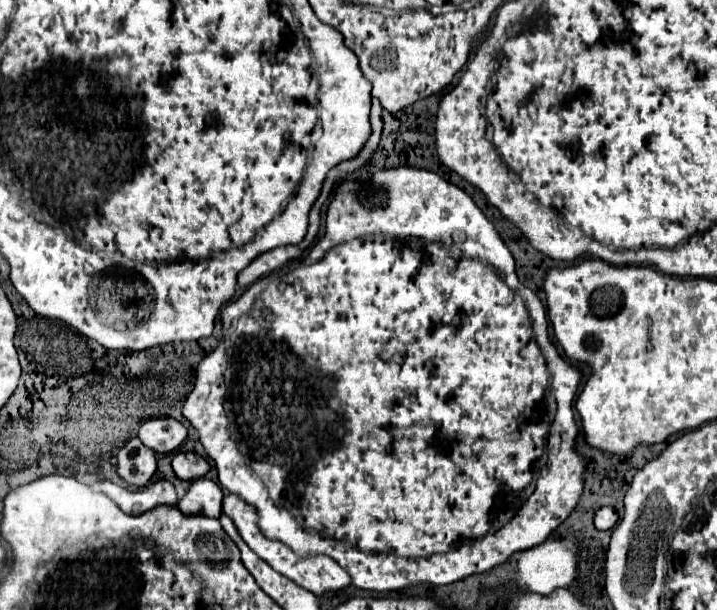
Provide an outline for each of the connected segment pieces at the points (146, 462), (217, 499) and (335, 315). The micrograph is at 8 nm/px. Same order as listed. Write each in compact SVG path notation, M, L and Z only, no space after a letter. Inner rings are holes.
M131 438L117 454L117 474L135 488L149 484L157 470L157 460L153 450L141 444L139 438Z
M197 478L197 480L191 482L191 488L181 498L177 508L185 516L205 514L209 518L219 518L219 514L221 514L221 498L223 498L223 492L213 480Z
M391 168L391 170L383 170L383 172L377 172L375 176L373 176L373 180L367 180L367 182L357 182L357 180L347 180L347 182L343 182L341 184L341 188L337 190L337 194L335 194L335 198L333 198L333 202L329 204L329 210L327 210L327 218L325 218L325 234L317 240L317 244L309 250L311 254L313 252L321 252L321 256L317 254L317 256L313 256L311 260L315 260L315 262L299 262L295 268L291 266L287 266L285 270L275 270L275 272L271 272L269 276L265 276L265 278L261 278L261 280L257 280L237 302L235 302L235 306L233 306L233 326L231 326L231 330L233 330L233 340L235 340L235 344L233 344L233 352L229 350L229 344L227 344L227 340L223 340L221 342L221 346L217 346L209 356L205 356L203 360L201 360L201 364L197 366L197 378L195 378L195 388L193 388L193 392L187 396L187 400L185 400L185 404L183 404L183 416L193 424L193 428L199 432L199 440L201 440L201 444L203 444L203 448L205 448L205 452L207 452L207 456L215 462L215 468L217 468L217 472L219 472L219 482L221 482L221 486L223 488L227 488L231 494L237 494L239 498L243 498L245 502L251 502L251 504L255 504L257 508L259 508L259 528L261 528L261 532L267 536L267 538L273 538L273 540L281 540L281 542L285 542L287 546L291 546L297 554L301 554L301 556L313 556L313 554L327 554L327 556L331 556L333 560L337 560L339 562L339 566L343 568L343 570L347 570L349 572L349 576L351 576L351 582L357 586L357 588L361 588L361 590L375 590L375 592L391 592L391 590L401 590L401 588L407 588L407 586L411 586L411 584L417 584L417 582L429 582L429 584L437 584L437 586L443 586L443 582L447 582L447 584L451 584L451 582L455 582L455 580L459 580L459 578L465 578L465 576L471 576L471 574L477 574L477 572L485 572L485 570L489 570L489 568L493 568L493 566L497 566L497 564L501 564L501 562L505 562L513 552L519 552L519 550L527 550L527 548L533 548L533 546L537 546L537 544L541 544L569 514L571 514L571 510L575 508L575 504L579 502L579 496L581 496L581 490L583 490L583 478L581 478L581 474L583 474L583 470L585 470L585 460L579 456L579 454L575 454L575 450L573 450L573 444L575 444L575 436L577 436L577 426L575 426L575 422L573 422L573 412L571 412L571 400L573 400L573 396L575 396L575 390L577 390L577 384L579 384L579 378L581 378L581 374L579 374L579 370L577 368L573 368L571 364L567 364L567 360L563 360L561 356L559 356L559 351L555 346L549 346L549 344L553 344L551 340L549 340L549 334L547 334L547 314L545 314L545 306L540 300L537 298L531 289L525 288L521 282L519 282L519 278L517 278L517 274L515 274L515 260L513 260L513 256L511 256L511 252L507 250L507 246L503 244L503 240L499 238L499 234L497 234L497 230L493 228L493 224L485 218L485 214L477 208L477 204L473 202L473 198L467 194L467 192L463 192L461 188L457 188L455 184L451 184L451 182L447 182L447 180L443 180L441 176L437 176L437 174L433 174L433 172L427 172L427 170L417 170L417 168ZM231 354L233 354L233 360L235 360L235 372L233 372L233 380L231 380L231 384L229 384L229 360L231 360ZM549 372L551 372L551 390L553 390L553 396L555 396L555 402L557 402L557 416L555 416L555 420L553 420L553 424L551 424L551 432L549 432L549 422L551 422L551 418L547 420L547 418L543 418L543 414L545 414L545 406L543 406L543 398L545 398L545 390L549 388ZM227 388L231 390L231 394L229 394L229 398L227 398L227 402L229 402L229 406L231 406L231 410L229 410L229 416L231 416L231 420L229 419L227 412L225 412L225 408L223 408L223 402L225 402L225 394L227 394ZM545 444L547 450L547 464L545 464L545 468L541 470L541 474L539 474L539 478L537 478L537 470L539 470L539 460L543 458L543 454L545 454ZM281 506L285 506L285 508L289 508L297 518L301 518L303 520L303 524L307 524L307 526L311 526L313 530L307 530L307 528L303 528L295 518L293 518L293 514L289 512L289 510L285 510L285 508L281 508Z

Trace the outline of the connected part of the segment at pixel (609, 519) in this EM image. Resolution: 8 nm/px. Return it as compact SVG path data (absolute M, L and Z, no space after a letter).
M603 506L595 512L595 528L597 530L611 530L617 524L619 516L611 506Z

